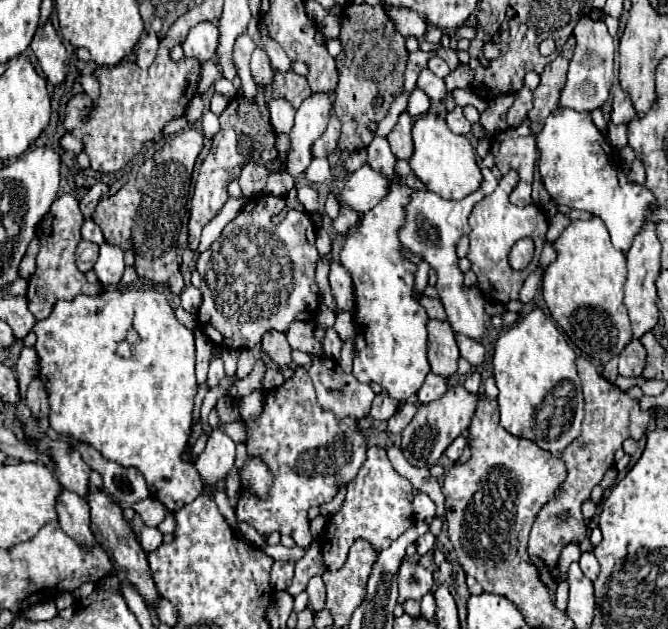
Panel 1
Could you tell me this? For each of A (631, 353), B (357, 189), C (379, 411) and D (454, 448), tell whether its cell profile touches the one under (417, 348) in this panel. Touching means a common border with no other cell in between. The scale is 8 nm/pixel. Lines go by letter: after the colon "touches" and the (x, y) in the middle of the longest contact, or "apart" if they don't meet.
A: apart
B: touches (386, 190)
C: touches (391, 397)
D: apart

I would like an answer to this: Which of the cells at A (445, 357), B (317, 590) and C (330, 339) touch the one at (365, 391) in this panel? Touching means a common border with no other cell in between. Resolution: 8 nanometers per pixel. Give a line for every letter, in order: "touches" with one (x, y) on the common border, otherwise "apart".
A: apart
B: apart
C: touches (331, 358)

